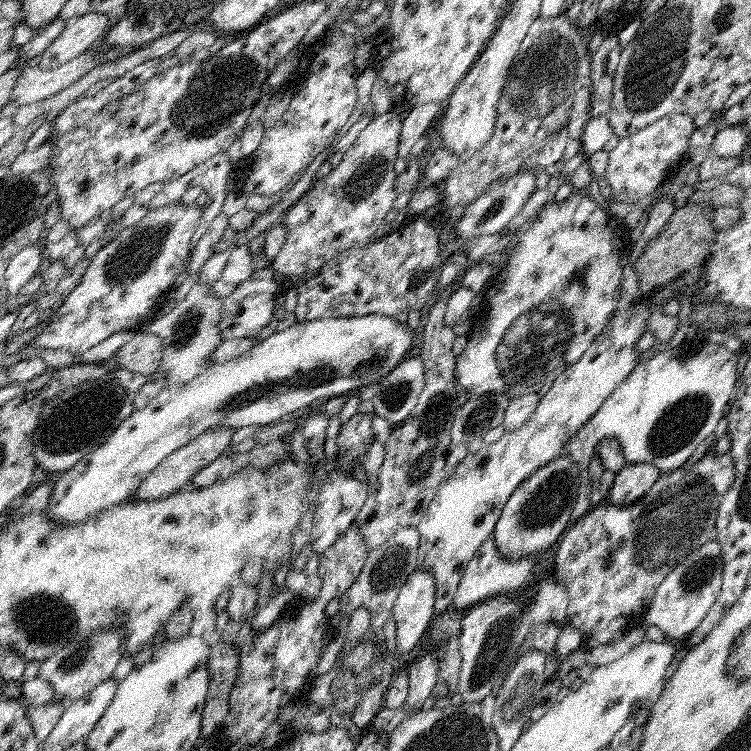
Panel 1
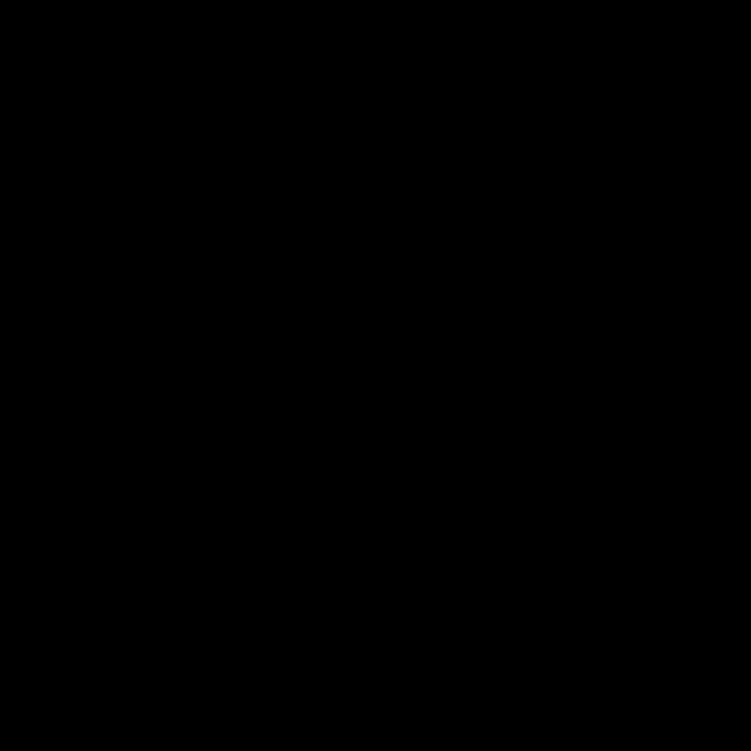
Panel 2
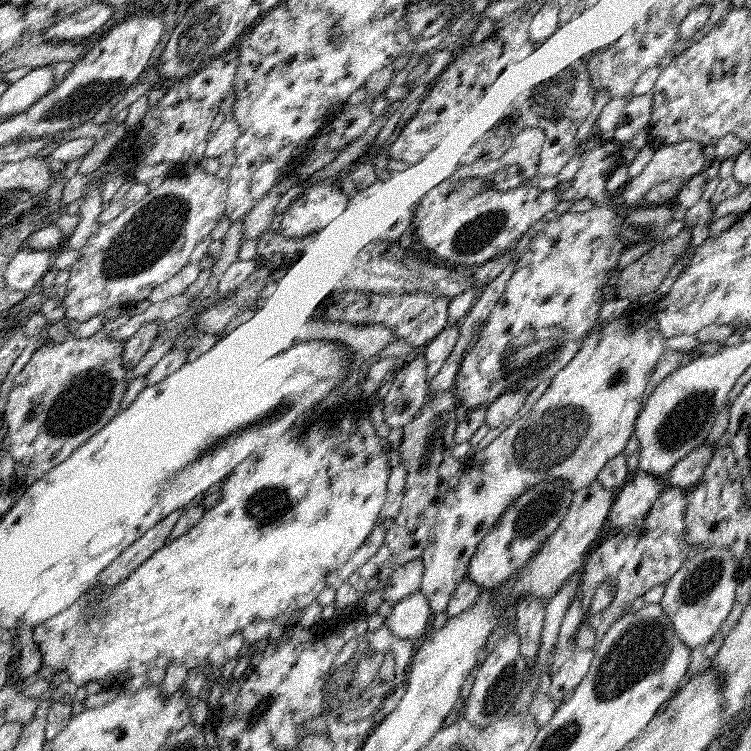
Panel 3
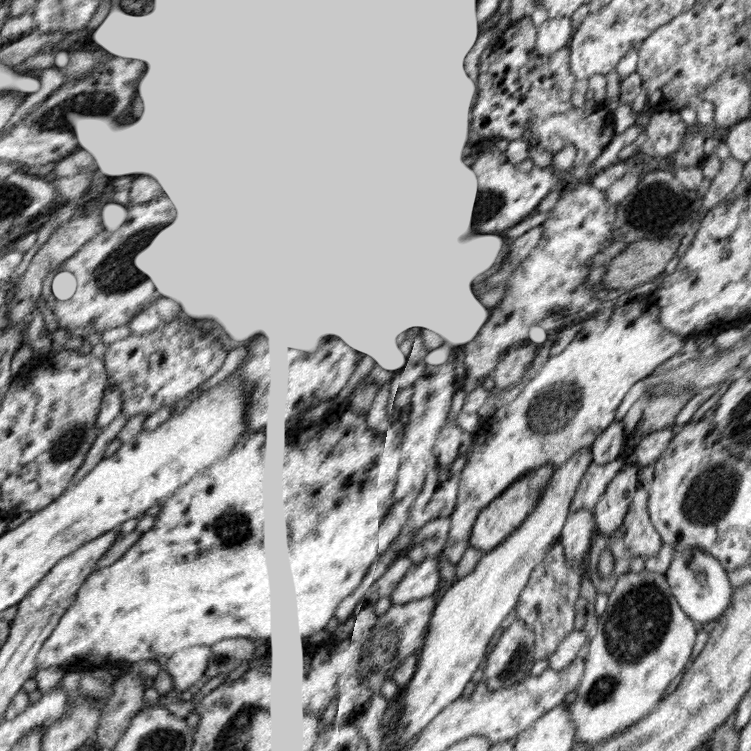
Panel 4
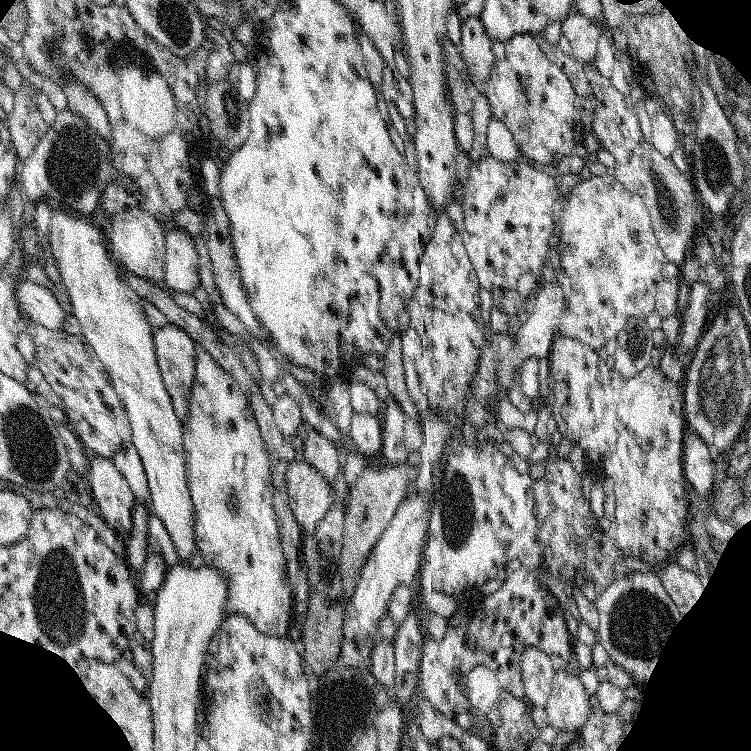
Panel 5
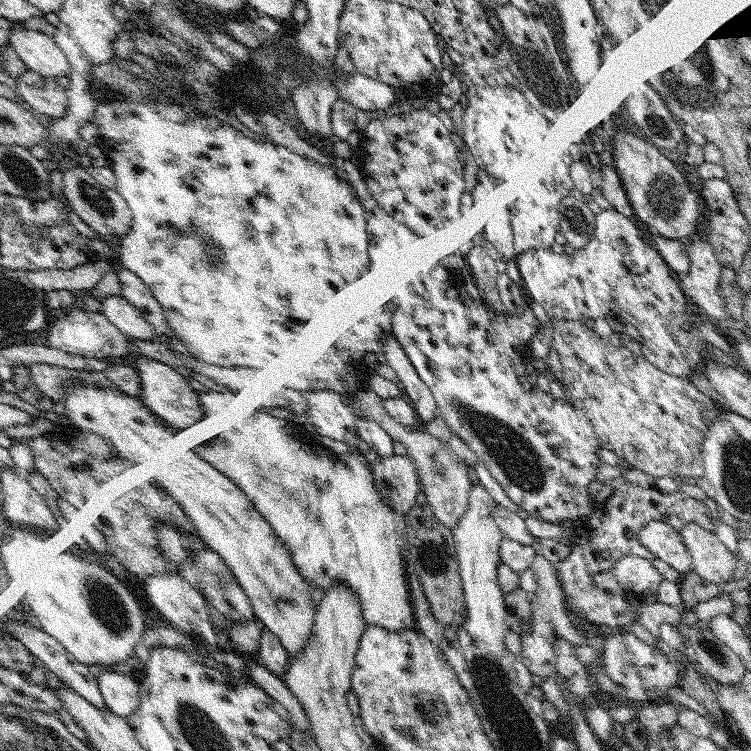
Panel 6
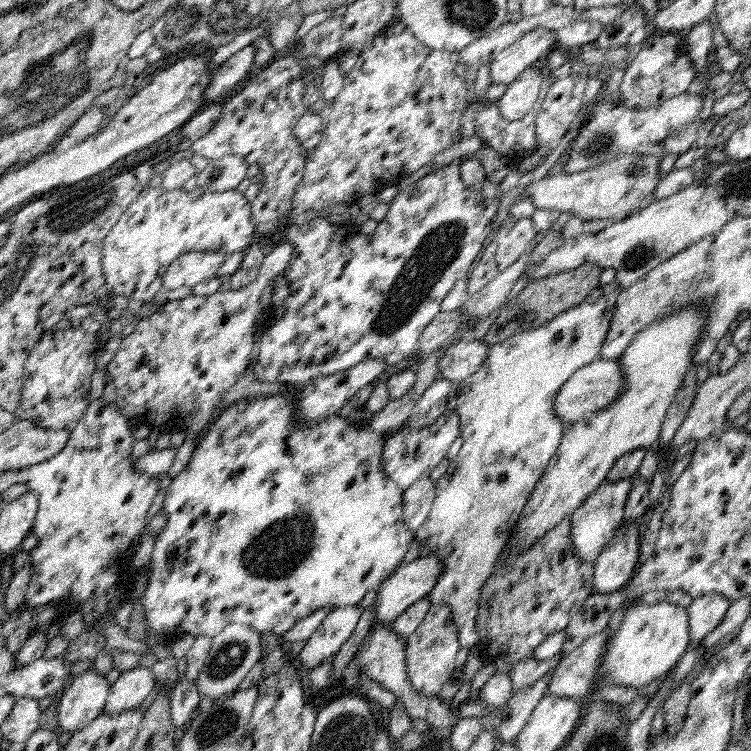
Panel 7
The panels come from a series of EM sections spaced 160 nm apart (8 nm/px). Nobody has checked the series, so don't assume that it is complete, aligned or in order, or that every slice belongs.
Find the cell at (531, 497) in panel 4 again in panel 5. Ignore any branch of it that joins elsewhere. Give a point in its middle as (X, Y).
(173, 357)

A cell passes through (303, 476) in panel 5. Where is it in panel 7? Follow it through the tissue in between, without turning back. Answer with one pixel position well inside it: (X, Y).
(462, 359)

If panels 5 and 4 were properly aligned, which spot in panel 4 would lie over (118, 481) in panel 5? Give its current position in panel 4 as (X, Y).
(602, 515)

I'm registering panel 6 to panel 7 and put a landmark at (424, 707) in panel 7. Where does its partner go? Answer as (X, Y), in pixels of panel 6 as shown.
(20, 373)

